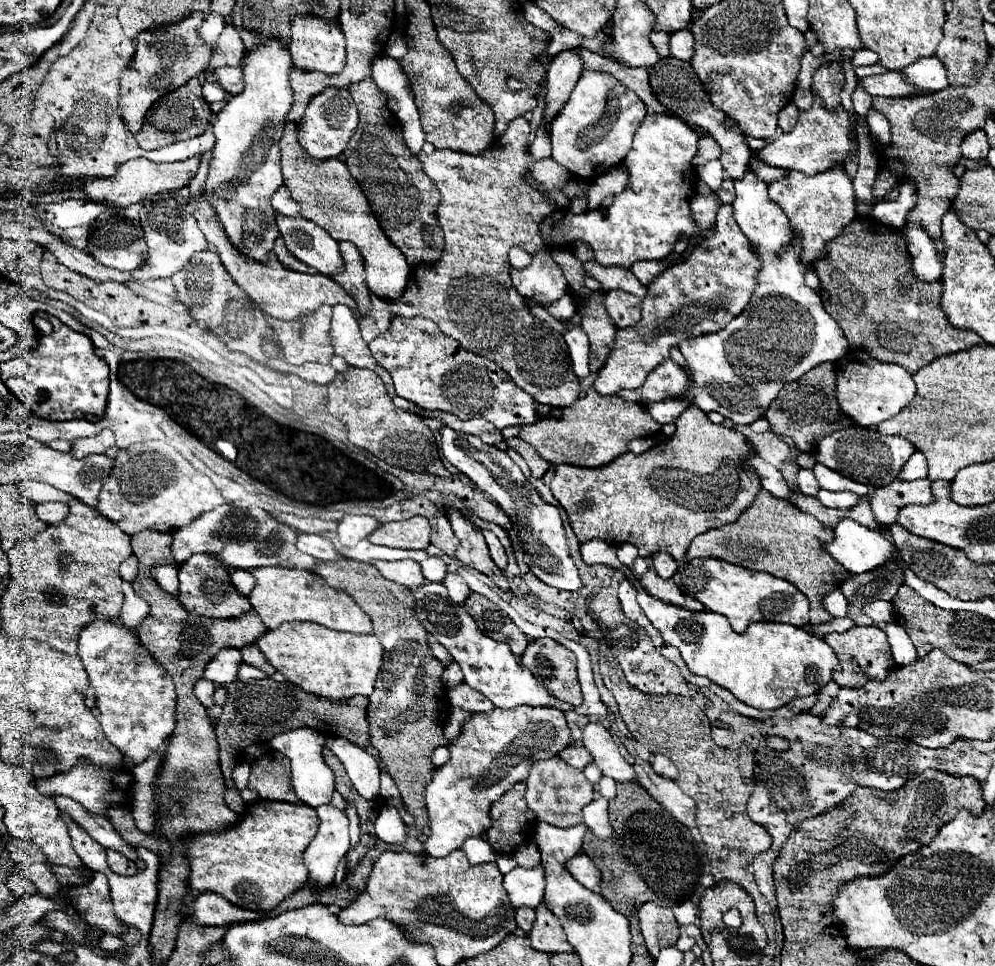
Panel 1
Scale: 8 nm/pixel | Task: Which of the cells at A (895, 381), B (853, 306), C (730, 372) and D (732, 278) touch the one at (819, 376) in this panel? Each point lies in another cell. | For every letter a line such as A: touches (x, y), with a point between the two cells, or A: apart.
A: touches (837, 398)
B: apart
C: touches (796, 379)
D: apart

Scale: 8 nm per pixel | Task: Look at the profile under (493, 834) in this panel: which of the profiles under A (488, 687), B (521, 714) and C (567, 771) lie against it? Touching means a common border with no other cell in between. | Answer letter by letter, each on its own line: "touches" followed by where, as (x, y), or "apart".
A: apart
B: touches (497, 800)
C: touches (527, 804)

